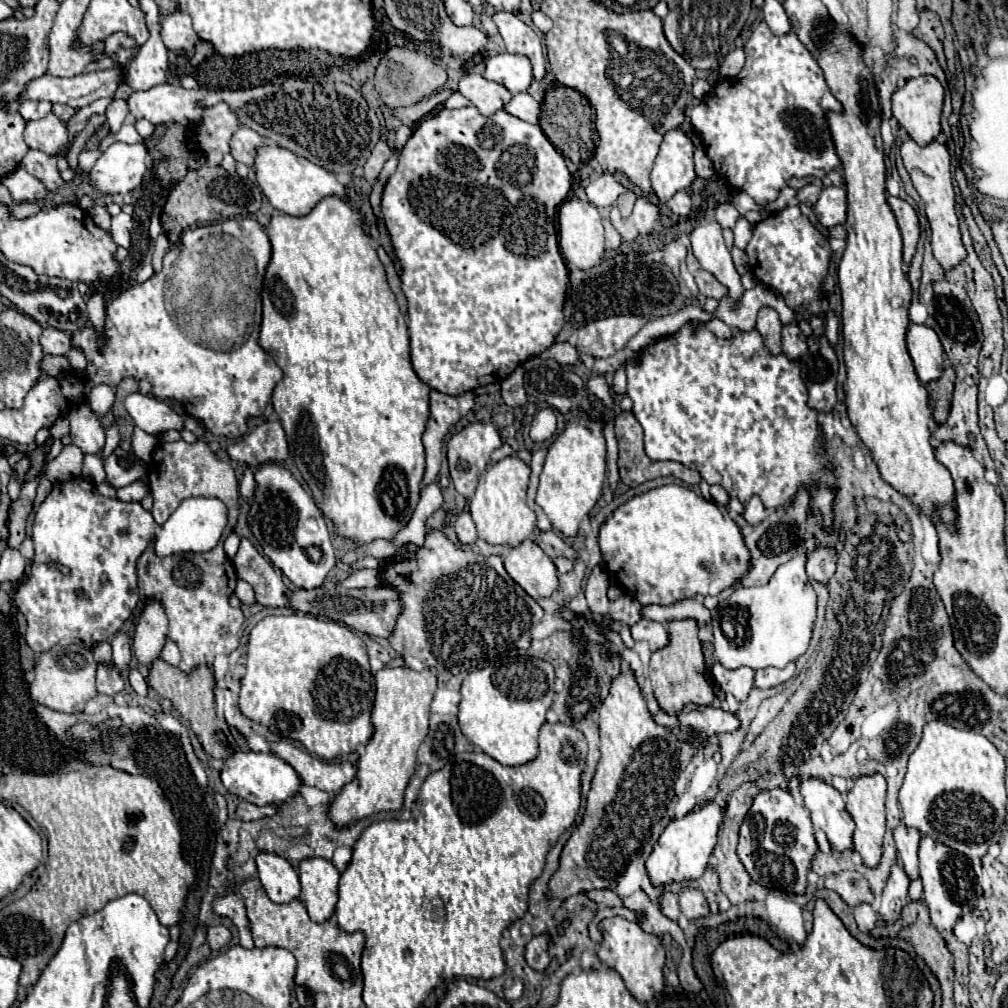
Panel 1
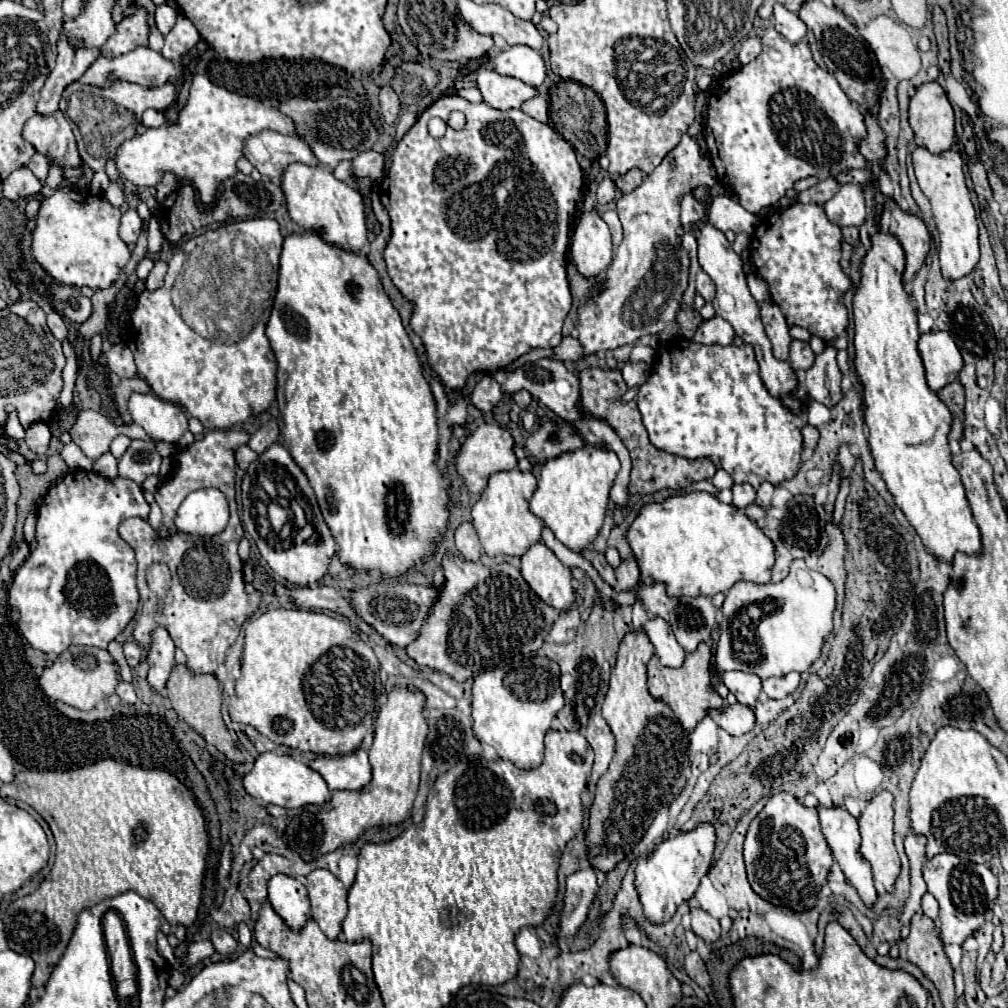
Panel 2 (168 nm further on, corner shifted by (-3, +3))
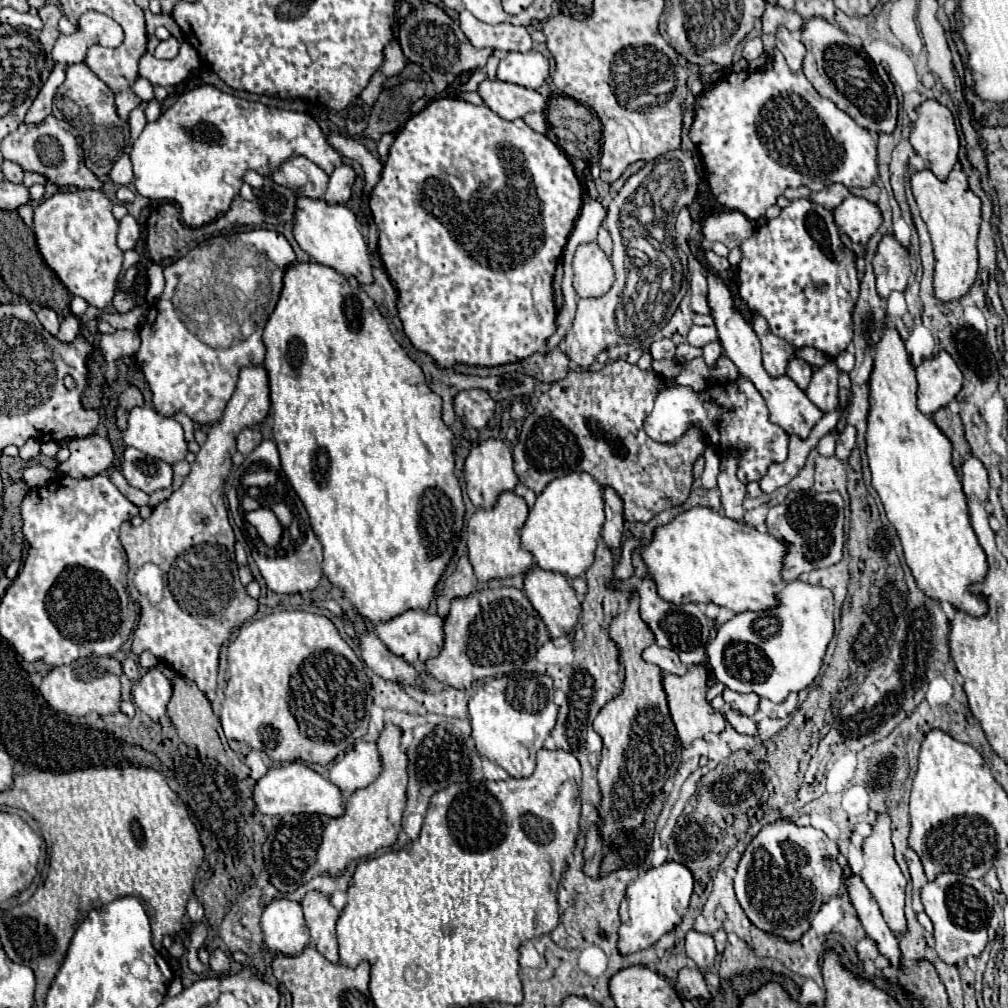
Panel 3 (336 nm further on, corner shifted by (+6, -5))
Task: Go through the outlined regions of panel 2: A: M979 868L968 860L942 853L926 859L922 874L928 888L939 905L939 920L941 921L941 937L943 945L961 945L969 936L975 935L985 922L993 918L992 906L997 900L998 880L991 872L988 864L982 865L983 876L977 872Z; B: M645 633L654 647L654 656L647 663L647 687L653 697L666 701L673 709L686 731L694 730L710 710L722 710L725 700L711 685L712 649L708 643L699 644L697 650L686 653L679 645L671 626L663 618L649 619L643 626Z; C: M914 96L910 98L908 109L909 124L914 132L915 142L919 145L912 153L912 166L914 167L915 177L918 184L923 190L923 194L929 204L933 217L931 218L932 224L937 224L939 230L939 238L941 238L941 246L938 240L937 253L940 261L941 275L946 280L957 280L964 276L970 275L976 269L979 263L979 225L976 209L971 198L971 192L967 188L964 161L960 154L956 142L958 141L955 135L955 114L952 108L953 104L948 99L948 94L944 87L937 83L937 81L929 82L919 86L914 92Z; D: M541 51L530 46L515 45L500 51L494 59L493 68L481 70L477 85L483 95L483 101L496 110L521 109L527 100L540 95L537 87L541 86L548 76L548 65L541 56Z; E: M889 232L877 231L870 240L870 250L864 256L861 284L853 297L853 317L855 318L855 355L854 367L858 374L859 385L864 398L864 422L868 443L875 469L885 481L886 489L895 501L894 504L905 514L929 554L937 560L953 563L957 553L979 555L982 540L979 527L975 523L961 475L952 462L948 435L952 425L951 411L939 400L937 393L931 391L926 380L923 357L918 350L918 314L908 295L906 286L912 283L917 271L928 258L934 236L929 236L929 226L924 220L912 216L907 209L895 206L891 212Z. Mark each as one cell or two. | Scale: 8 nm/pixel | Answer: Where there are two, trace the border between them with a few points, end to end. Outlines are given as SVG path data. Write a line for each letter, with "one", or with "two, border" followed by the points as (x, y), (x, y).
A: one
B: two, border (686, 653), (685, 658), (678, 667), (664, 665), (654, 655)
C: two, border (919, 146), (924, 146), (936, 154), (955, 147)
D: two, border (493, 68), (503, 75), (511, 75), (536, 87)
E: two, border (888, 232), (898, 242), (904, 254), (902, 281), (905, 286)

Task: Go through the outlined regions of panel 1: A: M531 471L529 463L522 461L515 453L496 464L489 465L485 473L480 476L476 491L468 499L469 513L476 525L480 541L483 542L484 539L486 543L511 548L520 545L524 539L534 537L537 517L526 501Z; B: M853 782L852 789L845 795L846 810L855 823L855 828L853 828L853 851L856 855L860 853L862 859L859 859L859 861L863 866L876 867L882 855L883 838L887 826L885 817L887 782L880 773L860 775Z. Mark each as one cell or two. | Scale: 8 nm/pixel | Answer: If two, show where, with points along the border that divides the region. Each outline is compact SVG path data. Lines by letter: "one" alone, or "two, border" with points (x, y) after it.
A: one
B: one

